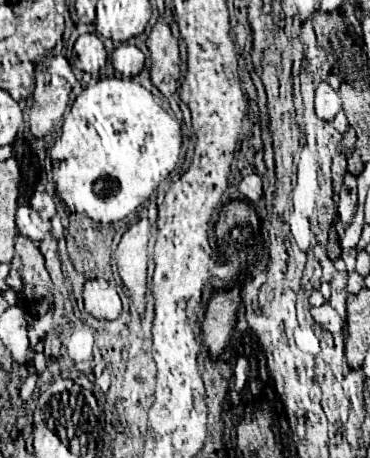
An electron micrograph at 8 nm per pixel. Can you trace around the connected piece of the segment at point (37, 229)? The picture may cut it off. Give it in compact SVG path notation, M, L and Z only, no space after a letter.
M23 204L17 210L17 230L19 230L19 234L23 234L35 242L43 240L43 236L47 234L47 226L43 224L39 214L35 214L35 210L29 204Z

